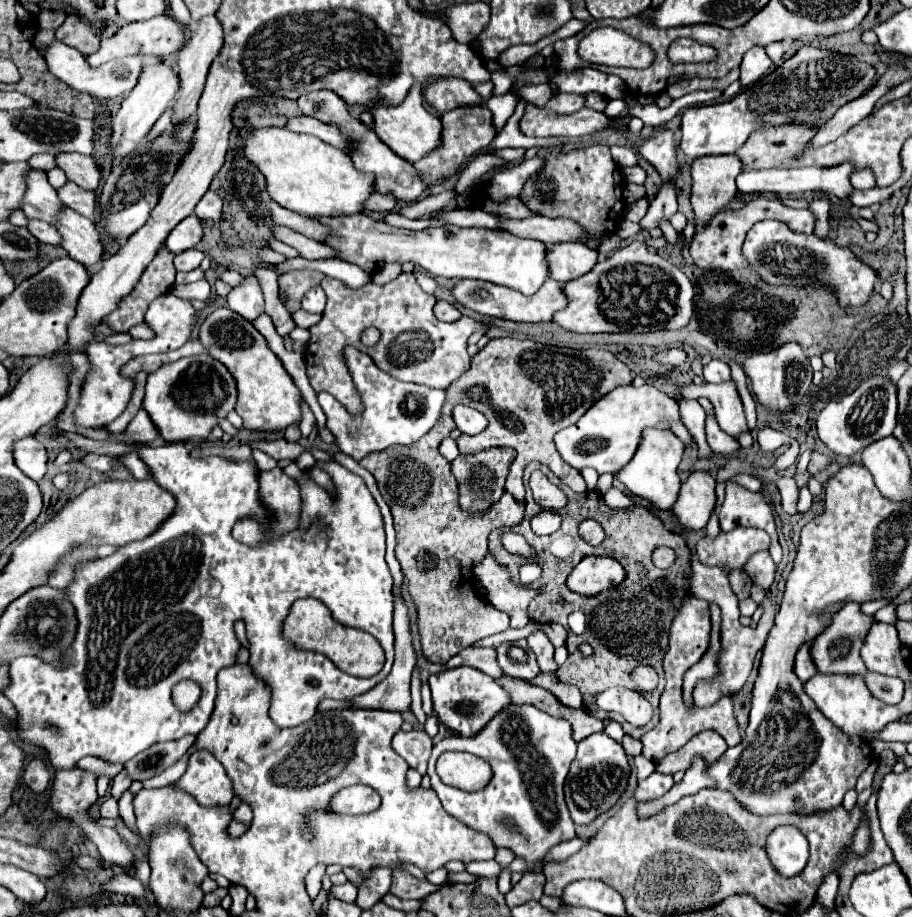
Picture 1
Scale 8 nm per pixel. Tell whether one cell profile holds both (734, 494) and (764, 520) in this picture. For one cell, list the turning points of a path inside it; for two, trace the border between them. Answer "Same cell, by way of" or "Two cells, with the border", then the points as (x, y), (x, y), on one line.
Same cell, by way of (743, 511)

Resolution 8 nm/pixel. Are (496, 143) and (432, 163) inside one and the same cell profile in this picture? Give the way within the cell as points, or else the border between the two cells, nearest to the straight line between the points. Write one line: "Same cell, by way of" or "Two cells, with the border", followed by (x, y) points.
Two cells, with the border (454, 175), (462, 161), (466, 160), (466, 157), (488, 146), (496, 134)

